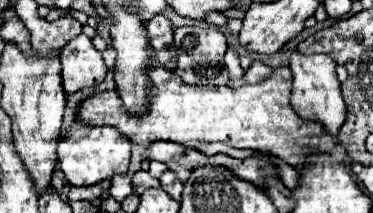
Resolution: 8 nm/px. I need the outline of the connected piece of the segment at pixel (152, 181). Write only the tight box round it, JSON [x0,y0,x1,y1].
[132,172,160,194]

